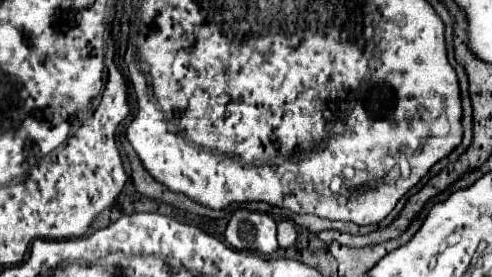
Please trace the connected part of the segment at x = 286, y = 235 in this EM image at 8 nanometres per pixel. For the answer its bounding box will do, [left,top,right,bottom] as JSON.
[278,219,296,247]

